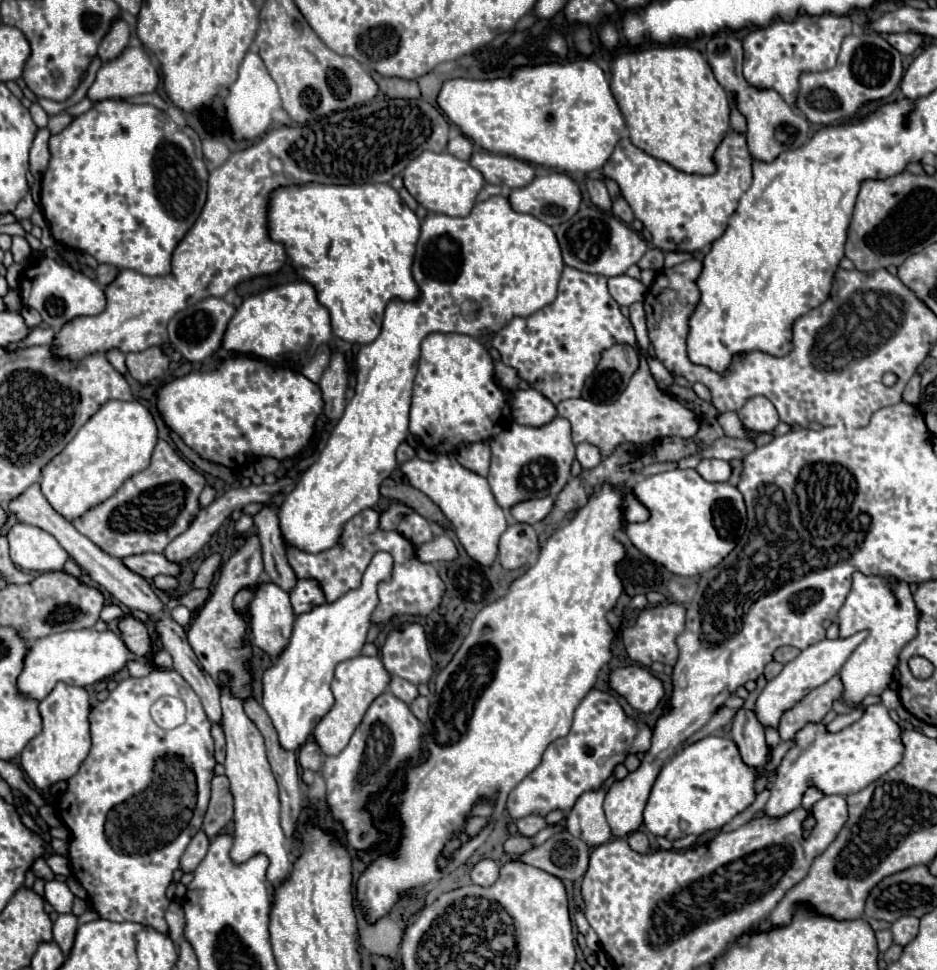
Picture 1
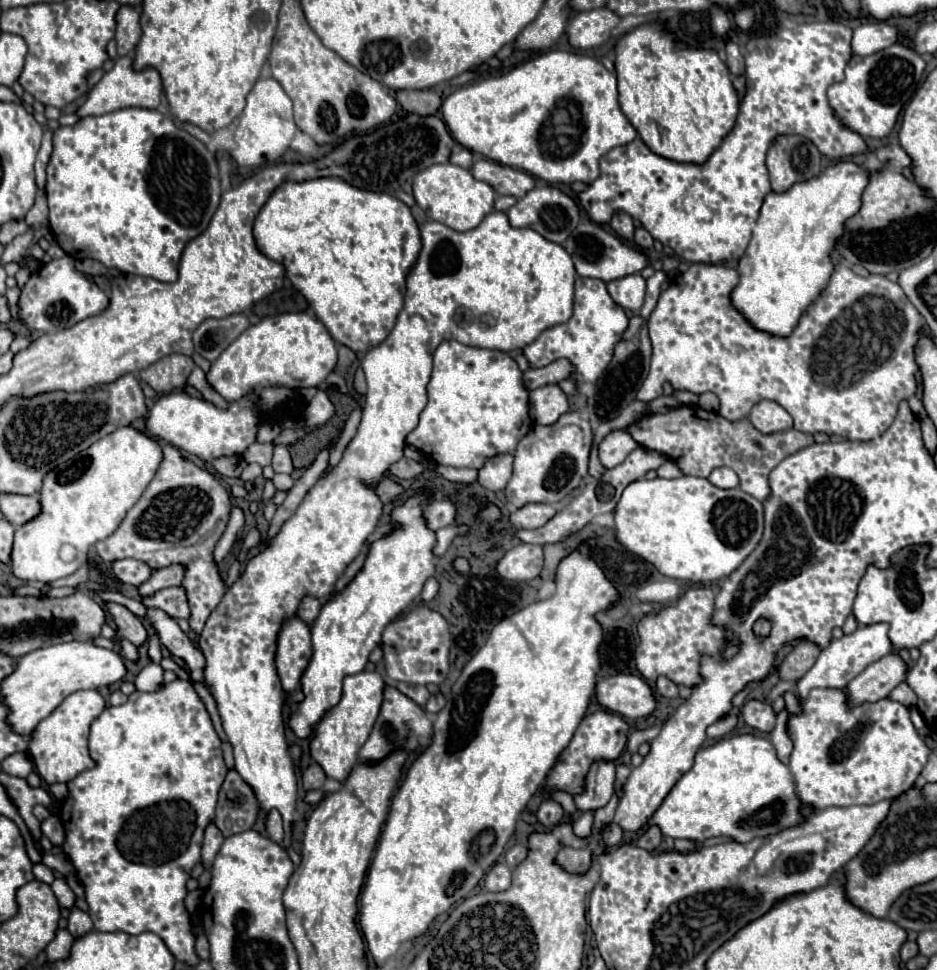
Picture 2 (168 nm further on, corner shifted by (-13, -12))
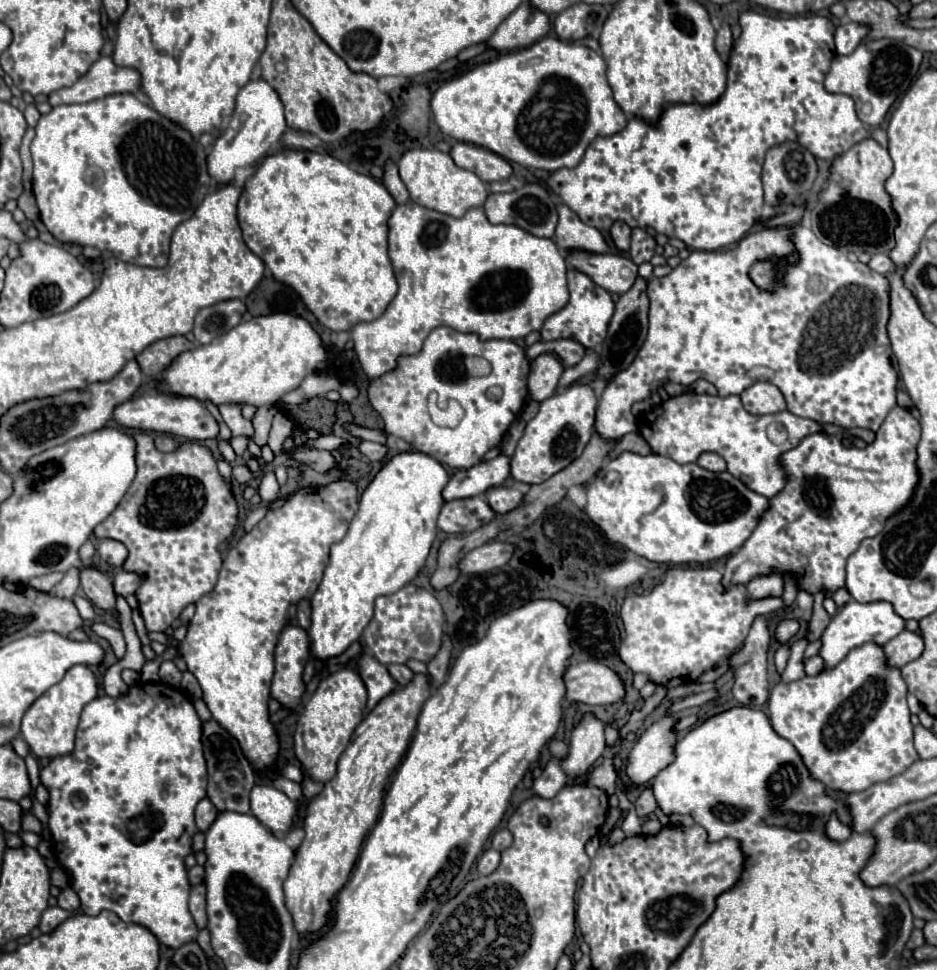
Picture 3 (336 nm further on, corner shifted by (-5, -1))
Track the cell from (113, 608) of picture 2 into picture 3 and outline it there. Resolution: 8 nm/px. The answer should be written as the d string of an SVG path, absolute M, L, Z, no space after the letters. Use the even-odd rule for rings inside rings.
M87 568L81 572L81 586L83 586L83 592L87 594L87 598L91 600L93 606L97 606L101 610L109 610L117 616L115 590L113 590L109 576L101 574L95 568Z

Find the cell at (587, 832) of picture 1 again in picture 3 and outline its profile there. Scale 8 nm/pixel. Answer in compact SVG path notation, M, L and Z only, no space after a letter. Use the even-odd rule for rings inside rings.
M585 716L571 734L569 756L561 760L561 768L571 782L579 782L587 776L597 758L601 758L603 750L603 722L593 716Z

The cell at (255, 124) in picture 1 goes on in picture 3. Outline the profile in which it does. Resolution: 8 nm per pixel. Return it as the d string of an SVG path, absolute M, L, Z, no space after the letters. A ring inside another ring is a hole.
M263 78L249 80L237 94L235 112L231 116L227 130L217 138L213 150L207 158L209 174L219 184L231 182L235 176L235 170L239 166L251 166L255 160L259 160L271 148L271 144L275 144L281 138L281 134L285 130L287 130L287 122L285 122L283 104L279 100L279 94Z

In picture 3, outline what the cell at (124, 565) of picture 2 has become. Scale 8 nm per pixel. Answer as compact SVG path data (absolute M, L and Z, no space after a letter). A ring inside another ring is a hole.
M99 540L97 542L97 554L111 568L121 568L125 564L129 552L127 552L127 548L121 542L115 542L115 540Z

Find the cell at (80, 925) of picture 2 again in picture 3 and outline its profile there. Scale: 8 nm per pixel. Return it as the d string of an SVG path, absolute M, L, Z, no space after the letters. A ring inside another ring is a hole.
M71 888L61 890L61 894L59 894L57 900L59 900L59 908L63 908L63 910L73 910L73 912L77 912L79 906L81 906L79 896L77 896Z

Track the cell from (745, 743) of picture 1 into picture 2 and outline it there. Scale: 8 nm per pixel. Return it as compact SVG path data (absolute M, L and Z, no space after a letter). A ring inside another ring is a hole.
M759 699L745 701L745 705L741 707L741 715L745 723L753 729L769 733L775 727L775 711L767 701L759 701Z

